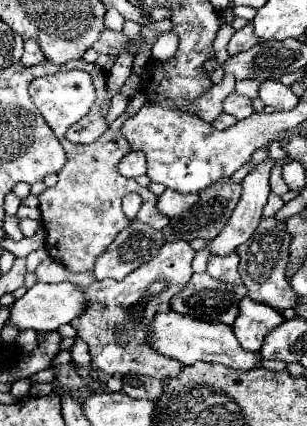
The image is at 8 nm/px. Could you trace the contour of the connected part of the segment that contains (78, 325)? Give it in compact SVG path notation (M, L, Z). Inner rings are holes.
M173 241L165 243L157 257L153 257L147 265L141 265L133 273L129 273L123 281L95 281L89 287L79 287L87 295L87 309L83 315L73 319L73 329L85 343L89 345L89 355L93 367L107 375L125 375L125 373L139 373L149 375L157 379L175 379L181 375L183 365L173 359L165 359L157 355L149 345L143 345L143 327L151 321L151 317L161 309L169 309L169 301L173 295L177 295L183 285L191 279L193 269L191 261L195 257L193 247L187 241ZM157 281L163 281L167 285L157 285ZM143 311L143 315L141 315ZM121 323L133 333L133 341L129 345L119 347L113 339L113 327Z

